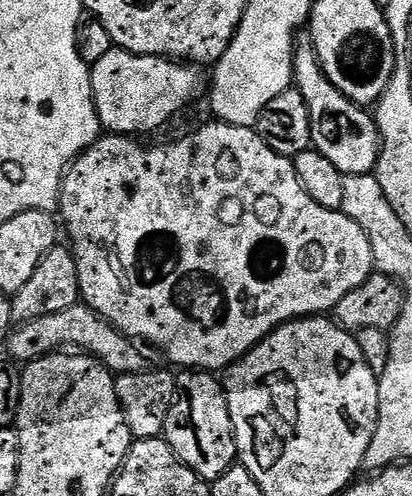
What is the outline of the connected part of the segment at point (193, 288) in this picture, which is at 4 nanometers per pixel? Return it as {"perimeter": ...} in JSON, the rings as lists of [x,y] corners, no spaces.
{"perimeter":[[[213,123],[213,124],[214,124],[214,125],[202,125],[202,126],[200,126],[200,127],[199,127],[199,129],[198,129],[198,130],[196,130],[196,131],[195,131],[195,133],[190,133],[190,134],[188,134],[188,135],[187,135],[187,137],[178,137],[178,138],[176,138],[176,139],[175,139],[175,141],[170,141],[170,142],[168,142],[168,143],[167,143],[167,145],[150,145],[150,146],[148,146],[148,147],[147,147],[147,149],[145,149],[145,147],[144,147],[144,146],[142,146],[142,145],[141,145],[141,143],[140,143],[140,142],[138,142],[138,141],[141,141],[141,140],[138,140],[138,139],[135,139],[135,138],[134,138],[134,137],[133,137],[133,136],[130,136],[130,135],[102,135],[102,136],[99,136],[99,138],[98,138],[98,140],[97,140],[97,141],[95,141],[95,142],[94,142],[94,144],[93,144],[93,145],[90,145],[90,146],[89,146],[89,147],[87,147],[87,148],[86,148],[86,149],[85,149],[85,151],[83,151],[83,153],[81,153],[81,155],[79,155],[79,156],[78,156],[78,157],[77,157],[77,158],[75,158],[75,160],[74,160],[74,161],[71,161],[71,162],[70,162],[70,164],[69,164],[69,166],[68,166],[68,168],[67,168],[67,170],[66,170],[66,172],[65,172],[65,174],[64,174],[64,176],[63,176],[63,178],[62,178],[62,192],[61,192],[61,193],[59,193],[59,194],[58,194],[58,204],[57,204],[57,208],[58,208],[58,209],[59,209],[59,210],[61,210],[61,209],[62,209],[62,221],[63,221],[63,223],[64,223],[64,224],[66,224],[66,229],[67,229],[67,231],[68,231],[68,232],[70,232],[70,241],[71,241],[71,242],[70,242],[70,241],[69,241],[69,244],[70,244],[70,245],[71,245],[71,246],[72,246],[72,252],[73,252],[73,254],[74,254],[74,258],[75,258],[75,259],[76,259],[76,271],[77,271],[77,272],[78,272],[78,291],[79,291],[79,294],[80,294],[80,297],[81,297],[81,300],[82,300],[82,301],[83,301],[83,302],[85,302],[85,304],[87,304],[87,305],[89,305],[89,306],[90,306],[90,308],[91,308],[91,309],[95,309],[95,311],[96,311],[96,312],[97,312],[97,313],[98,313],[98,314],[100,314],[100,316],[101,316],[101,317],[104,317],[104,318],[106,318],[106,320],[107,320],[107,321],[109,321],[109,322],[110,322],[110,324],[112,324],[112,325],[114,325],[114,326],[115,326],[115,327],[117,327],[117,329],[120,329],[120,330],[122,330],[122,332],[123,332],[123,333],[125,333],[125,334],[127,334],[127,335],[129,335],[129,336],[130,336],[130,337],[131,337],[131,338],[134,338],[134,339],[137,339],[137,340],[138,340],[138,341],[139,341],[139,342],[142,342],[142,341],[151,341],[151,343],[152,343],[152,344],[154,344],[154,345],[155,345],[155,347],[156,347],[156,348],[158,348],[158,349],[163,349],[163,351],[164,351],[164,352],[166,352],[166,357],[167,357],[167,359],[168,359],[168,360],[170,360],[170,361],[175,361],[175,363],[176,363],[176,364],[178,364],[178,365],[182,365],[182,366],[178,366],[178,367],[185,367],[185,368],[186,368],[186,369],[187,369],[187,370],[190,370],[190,371],[218,371],[218,370],[214,370],[214,369],[222,369],[222,371],[226,371],[226,370],[229,370],[229,368],[230,368],[230,366],[231,366],[231,365],[233,365],[233,364],[234,364],[234,362],[235,362],[235,361],[241,361],[241,360],[242,360],[242,358],[243,358],[243,357],[245,357],[245,356],[246,356],[246,354],[247,354],[247,353],[249,353],[249,352],[250,352],[250,350],[252,350],[252,349],[254,349],[254,348],[255,348],[255,347],[256,347],[256,346],[258,346],[258,344],[259,344],[259,343],[260,343],[260,342],[262,342],[262,341],[263,341],[263,340],[264,340],[264,339],[265,339],[265,338],[266,338],[266,337],[267,337],[267,336],[268,336],[268,335],[269,335],[269,334],[270,334],[270,333],[273,333],[273,332],[274,332],[274,330],[275,330],[275,329],[277,329],[277,328],[278,328],[278,326],[280,326],[280,325],[284,325],[284,324],[287,324],[287,323],[289,323],[289,322],[292,322],[292,321],[296,321],[296,320],[299,320],[299,319],[306,319],[306,318],[309,318],[309,317],[310,317],[310,316],[311,316],[311,315],[326,315],[326,314],[329,314],[329,313],[330,313],[330,312],[331,312],[331,311],[333,311],[333,309],[335,309],[335,308],[336,308],[336,307],[337,307],[337,305],[338,305],[338,304],[339,304],[339,303],[340,303],[340,299],[344,299],[344,295],[348,295],[348,291],[356,291],[356,287],[360,287],[360,286],[361,286],[361,285],[362,285],[362,284],[363,284],[363,283],[364,283],[364,282],[366,282],[366,281],[367,281],[367,280],[368,280],[368,279],[369,279],[369,278],[370,278],[370,276],[372,276],[372,274],[373,274],[373,273],[374,273],[374,272],[375,272],[375,268],[374,268],[374,259],[373,259],[373,253],[372,253],[372,244],[370,244],[370,242],[369,242],[369,239],[368,239],[368,235],[366,235],[366,234],[365,234],[365,231],[364,231],[364,230],[362,230],[362,229],[361,229],[361,228],[360,228],[360,226],[358,226],[358,225],[357,225],[357,223],[356,223],[356,222],[354,222],[354,221],[353,221],[353,220],[352,220],[352,218],[349,218],[349,217],[348,217],[348,215],[346,215],[346,214],[344,214],[344,213],[342,213],[342,212],[341,212],[341,211],[339,211],[339,210],[336,210],[336,209],[329,209],[329,208],[328,208],[328,207],[320,207],[320,203],[316,203],[316,199],[312,199],[312,195],[308,195],[308,191],[304,191],[304,187],[303,187],[303,186],[302,186],[302,184],[301,184],[301,183],[300,183],[300,179],[299,179],[299,178],[298,178],[298,176],[297,176],[297,175],[296,175],[296,167],[295,167],[295,166],[294,166],[294,163],[293,163],[293,160],[291,160],[291,158],[288,158],[288,157],[285,157],[285,156],[284,156],[284,155],[280,155],[280,154],[279,154],[279,153],[277,153],[277,152],[276,152],[276,151],[272,151],[272,147],[268,147],[268,143],[264,143],[264,139],[263,139],[263,138],[262,138],[262,137],[261,137],[261,136],[260,136],[260,135],[259,135],[259,134],[258,134],[258,133],[257,133],[257,132],[256,132],[256,131],[255,131],[255,130],[254,130],[254,129],[253,129],[253,128],[251,128],[251,127],[240,127],[240,126],[239,126],[239,125],[228,125],[228,124],[225,124],[225,123]]]}

